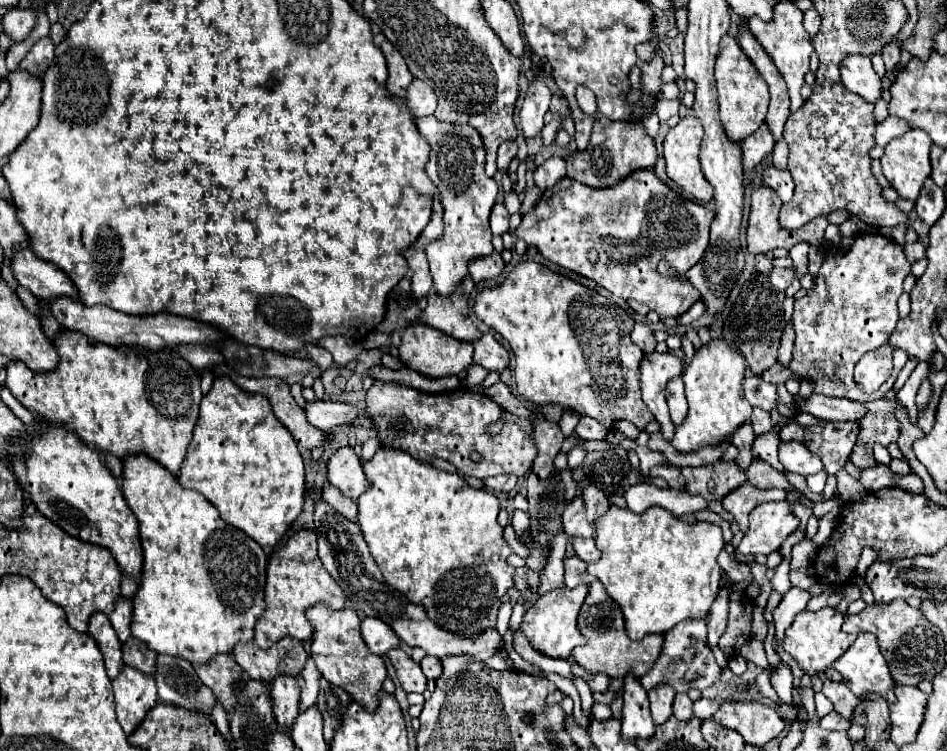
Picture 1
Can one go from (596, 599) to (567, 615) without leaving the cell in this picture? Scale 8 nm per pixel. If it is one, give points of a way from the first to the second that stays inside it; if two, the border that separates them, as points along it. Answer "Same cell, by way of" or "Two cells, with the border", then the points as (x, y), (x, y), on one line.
Two cells, with the border (572, 657), (573, 651), (578, 646), (583, 646), (586, 643), (585, 637), (579, 631), (577, 619), (581, 605), (585, 597), (587, 597), (589, 586)

